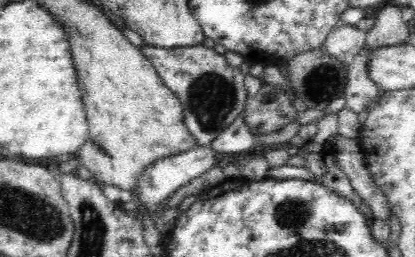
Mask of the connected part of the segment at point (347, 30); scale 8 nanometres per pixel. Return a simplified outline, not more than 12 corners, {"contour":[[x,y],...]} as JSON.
{"contour":[[340,23],[324,48],[351,62],[365,45],[366,32]]}

